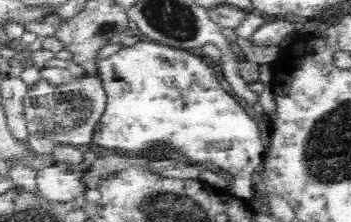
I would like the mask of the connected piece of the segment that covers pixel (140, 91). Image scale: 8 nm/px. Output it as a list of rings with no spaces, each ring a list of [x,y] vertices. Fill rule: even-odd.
[[[141,39],[132,46],[125,46],[118,52],[107,56],[107,58],[99,60],[97,64],[96,72],[99,72],[101,78],[103,78],[108,102],[105,113],[99,124],[97,124],[97,128],[95,128],[92,148],[93,146],[105,146],[105,148],[119,148],[119,150],[145,150],[145,148],[153,147],[149,146],[149,144],[161,144],[161,142],[165,142],[165,144],[171,144],[169,148],[175,149],[175,152],[181,160],[186,160],[191,164],[203,164],[213,169],[221,169],[229,172],[232,175],[229,191],[239,198],[253,201],[254,174],[258,172],[258,168],[264,162],[265,154],[267,154],[262,143],[262,134],[257,121],[250,117],[227,89],[223,88],[219,70],[212,66],[206,58],[191,54],[185,49],[175,49],[155,41]]]

